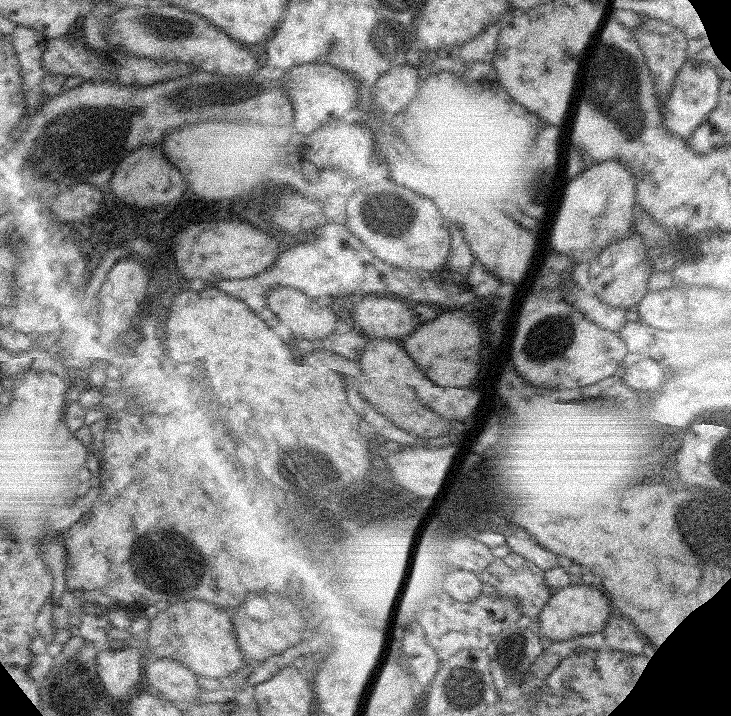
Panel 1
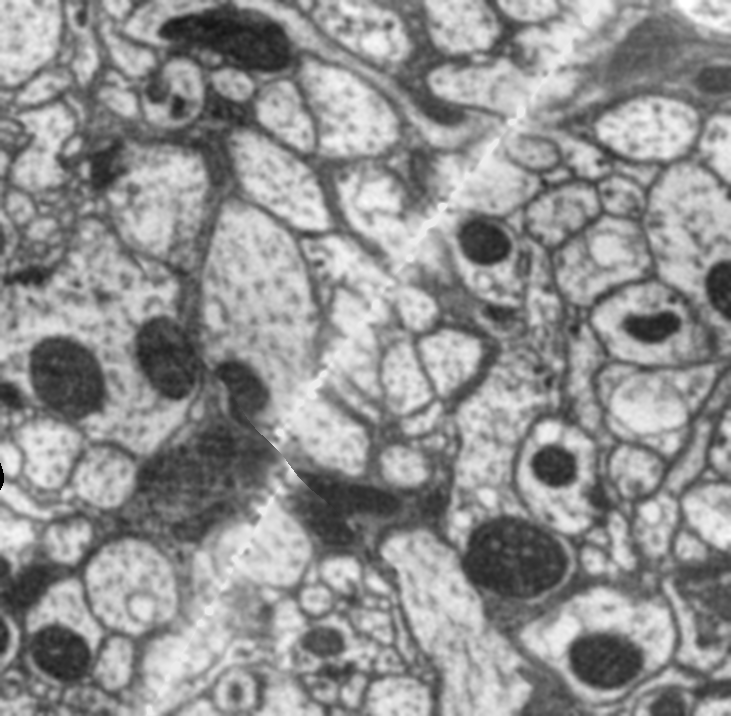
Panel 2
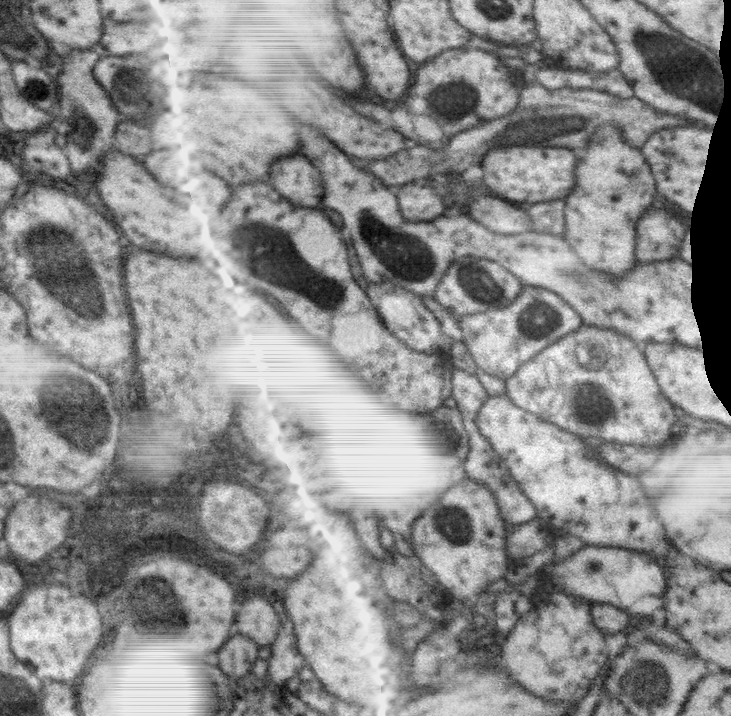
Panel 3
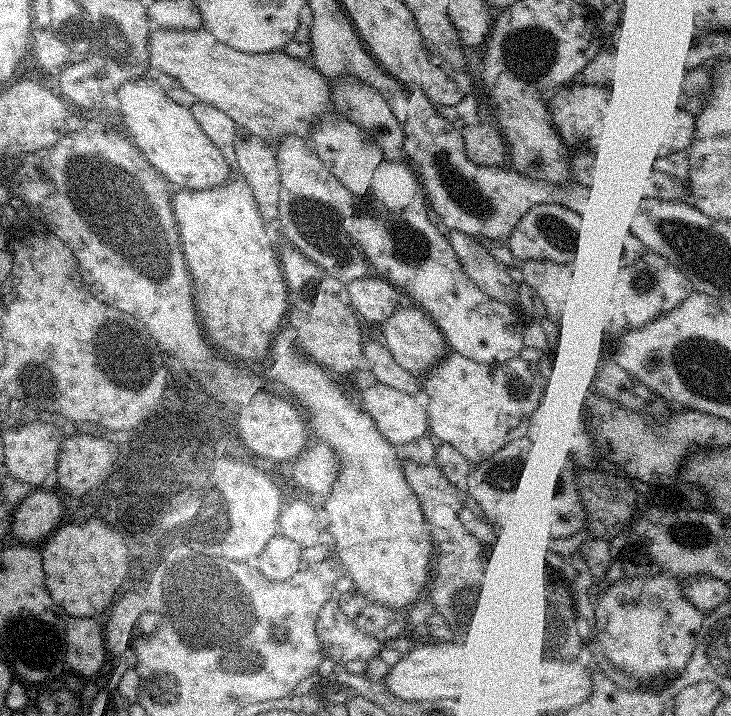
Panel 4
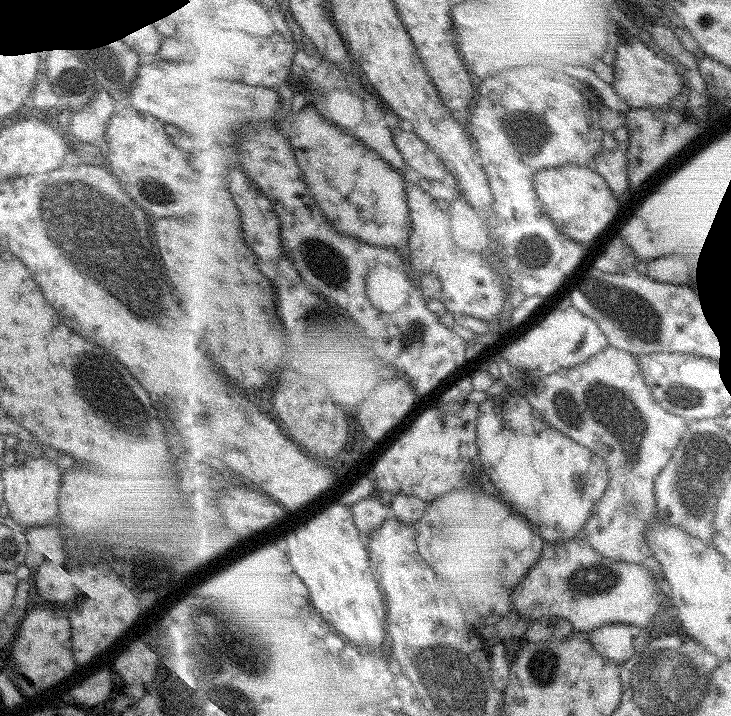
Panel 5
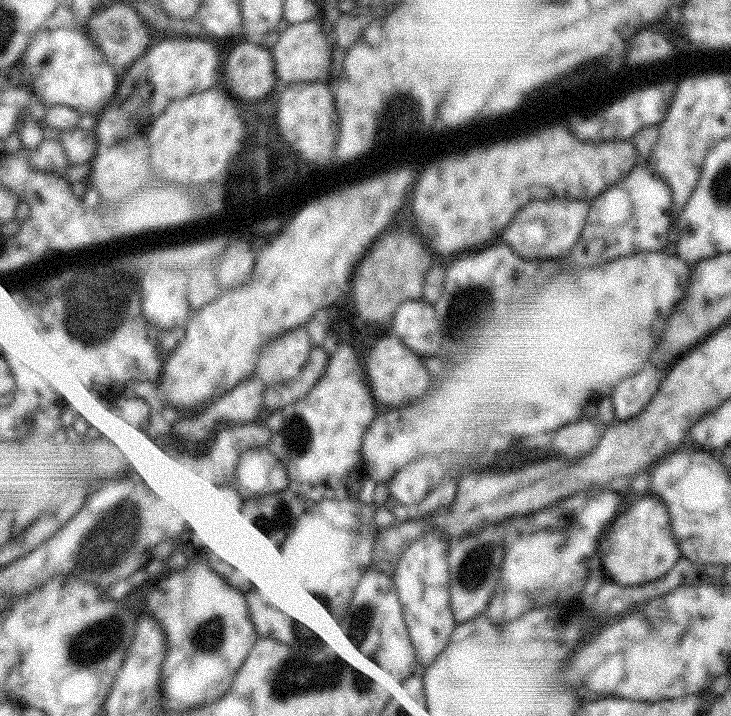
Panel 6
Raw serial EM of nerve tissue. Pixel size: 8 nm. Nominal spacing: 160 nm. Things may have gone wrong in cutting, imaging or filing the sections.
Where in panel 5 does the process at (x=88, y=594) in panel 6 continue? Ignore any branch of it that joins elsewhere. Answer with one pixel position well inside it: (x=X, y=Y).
(x=560, y=696)

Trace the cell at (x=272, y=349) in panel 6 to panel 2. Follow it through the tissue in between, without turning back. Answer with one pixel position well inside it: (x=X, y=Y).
(x=407, y=388)

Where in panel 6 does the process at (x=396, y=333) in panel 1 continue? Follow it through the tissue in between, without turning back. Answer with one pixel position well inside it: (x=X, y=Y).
(x=417, y=327)

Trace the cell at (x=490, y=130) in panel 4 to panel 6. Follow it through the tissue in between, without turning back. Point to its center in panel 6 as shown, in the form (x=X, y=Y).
(x=575, y=440)

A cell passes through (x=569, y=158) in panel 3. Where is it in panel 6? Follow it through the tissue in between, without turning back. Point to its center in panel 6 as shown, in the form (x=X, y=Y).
(x=640, y=547)

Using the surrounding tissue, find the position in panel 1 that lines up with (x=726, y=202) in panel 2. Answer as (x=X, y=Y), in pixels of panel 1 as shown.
(x=562, y=13)

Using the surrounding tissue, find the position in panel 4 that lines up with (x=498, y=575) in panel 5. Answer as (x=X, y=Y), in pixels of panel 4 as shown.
(x=581, y=523)

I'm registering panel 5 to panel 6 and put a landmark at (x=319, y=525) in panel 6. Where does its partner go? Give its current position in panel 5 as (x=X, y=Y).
(x=495, y=464)

